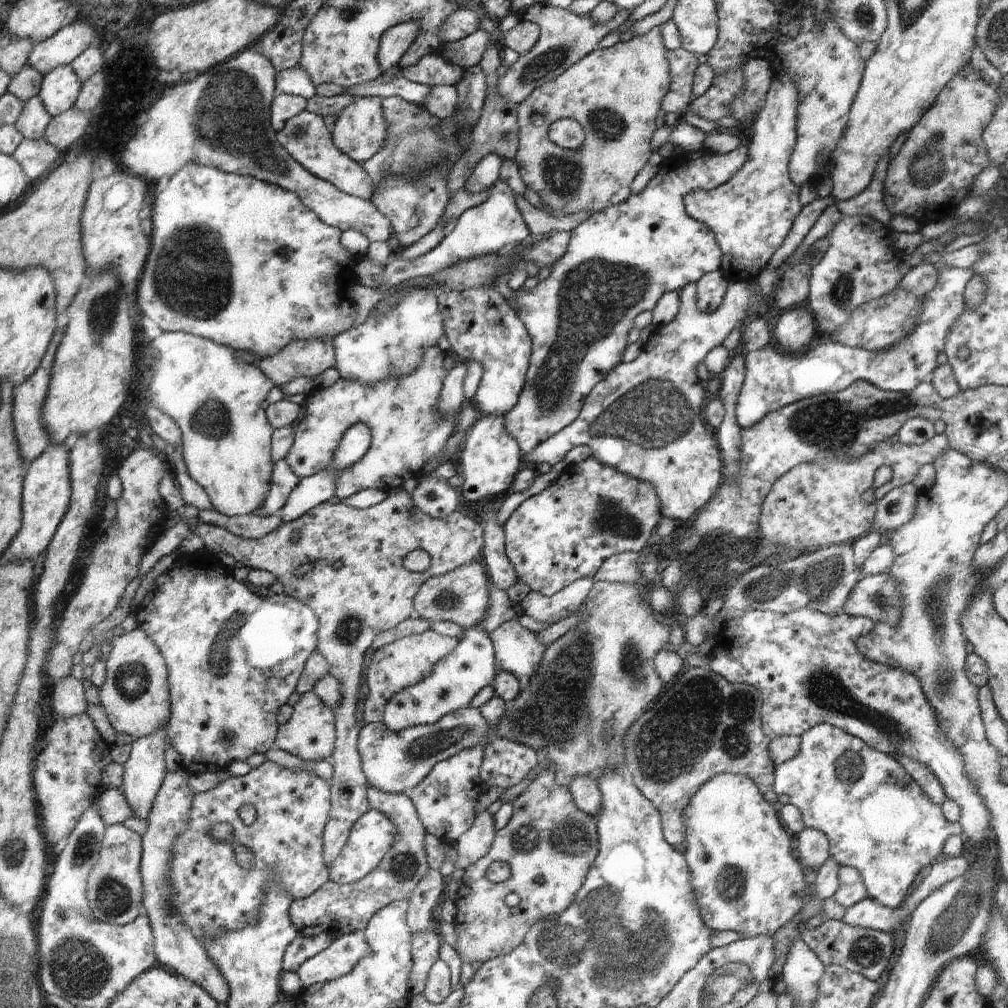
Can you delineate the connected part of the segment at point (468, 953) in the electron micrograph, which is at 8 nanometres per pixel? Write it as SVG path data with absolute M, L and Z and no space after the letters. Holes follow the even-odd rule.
M552 768L545 769L512 803L513 816L505 828L495 833L490 851L475 864L468 866L454 899L457 916L452 922L456 932L456 952L462 962L485 961L510 954L524 940L528 930L541 919L560 916L574 903L574 898L586 881L588 872L599 852L599 835L595 819L581 812L572 801L567 787L556 784ZM494 861L507 862L510 865L510 878L495 884L487 880L484 872ZM511 892L520 897L520 904L509 908L505 904L506 895Z

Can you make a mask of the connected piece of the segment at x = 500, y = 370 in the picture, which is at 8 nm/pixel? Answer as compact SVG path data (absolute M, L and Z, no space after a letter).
M490 285L463 292L444 289L437 293L439 314L451 351L481 365L483 376L473 404L483 415L506 415L518 403L532 353L525 325L498 290Z

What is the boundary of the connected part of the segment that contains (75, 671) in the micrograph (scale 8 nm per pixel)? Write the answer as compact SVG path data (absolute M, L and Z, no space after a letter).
M79 661L73 665L71 676L55 680L52 692L52 706L58 718L73 718L83 716L87 712L83 681L87 678L85 668Z

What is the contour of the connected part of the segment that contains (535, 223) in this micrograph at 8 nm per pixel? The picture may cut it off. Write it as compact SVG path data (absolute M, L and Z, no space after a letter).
M515 194L515 200L532 239L544 238L544 234L550 232L567 231L570 233L591 216L588 211L581 211L572 215L552 216L529 204L524 196Z

